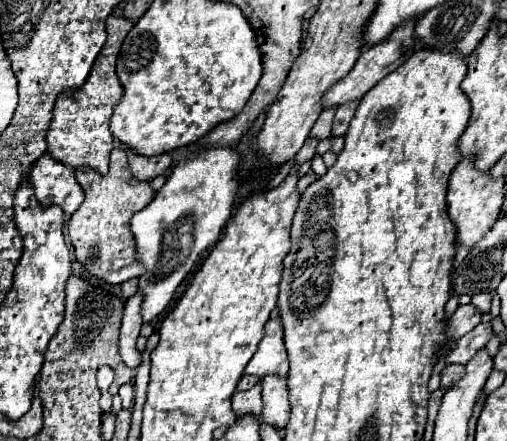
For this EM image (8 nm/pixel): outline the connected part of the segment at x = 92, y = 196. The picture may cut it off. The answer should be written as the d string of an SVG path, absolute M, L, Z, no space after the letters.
M119 147L111 151L111 163L107 175L101 175L89 167L79 167L75 169L75 177L85 191L83 205L71 215L67 225L67 233L75 249L75 259L87 273L105 283L119 285L131 277L139 277L143 273L143 267L135 259L135 241L129 221L139 209L147 207L155 197L151 183L137 181L131 175L127 153L125 149Z

